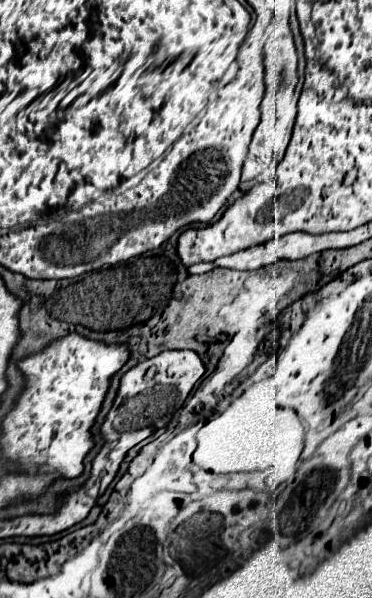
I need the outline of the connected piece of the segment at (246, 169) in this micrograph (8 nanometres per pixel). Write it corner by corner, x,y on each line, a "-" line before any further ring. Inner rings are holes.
251,154
251,156
245,160
245,164
243,164
243,174
241,174
241,180
243,180
243,182
253,180
255,176
259,176
259,174
265,170
265,164
261,164
261,162
255,160
255,158
259,158
259,154
257,154
257,156

